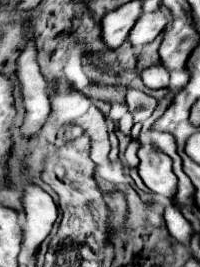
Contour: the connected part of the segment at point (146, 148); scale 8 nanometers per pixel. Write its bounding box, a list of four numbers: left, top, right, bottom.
[139,141,177,197]

